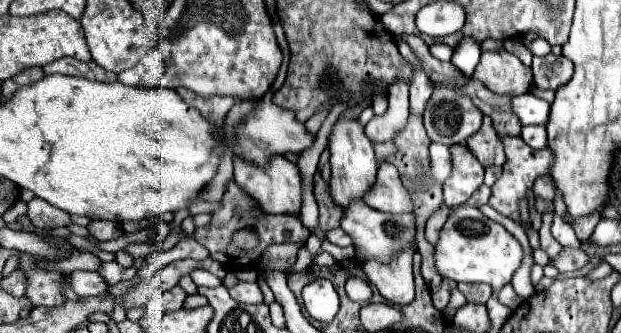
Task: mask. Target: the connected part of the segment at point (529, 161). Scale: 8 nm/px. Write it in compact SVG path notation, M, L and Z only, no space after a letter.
M507 136L503 138L503 146L505 146L505 154L507 154L507 160L503 164L503 174L501 178L493 184L493 194L489 198L489 206L495 208L497 212L501 212L503 216L509 216L513 218L515 222L521 222L519 220L519 200L521 198L527 198L527 192L533 188L533 182L539 178L539 176L545 176L549 174L549 164L553 160L553 154L543 148L543 150L533 150L529 148L521 136Z

